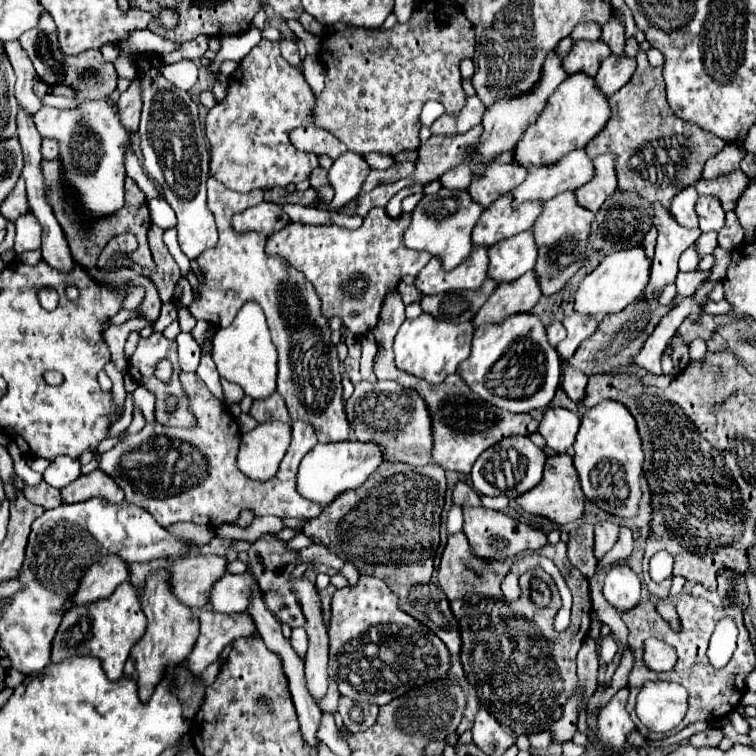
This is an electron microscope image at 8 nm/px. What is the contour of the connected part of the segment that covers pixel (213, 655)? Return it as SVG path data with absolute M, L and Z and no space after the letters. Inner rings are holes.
M199 610L201 634L195 642L187 666L191 672L201 674L209 664L217 662L225 646L229 646L239 636L255 636L255 622L247 612L221 614L215 610Z

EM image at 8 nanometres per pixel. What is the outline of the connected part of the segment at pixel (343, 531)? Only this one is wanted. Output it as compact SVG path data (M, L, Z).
M403 462L385 464L389 466L385 468L385 474L381 474L381 478L369 478L361 488L347 490L341 496L337 496L335 502L331 502L331 506L327 506L317 518L309 520L301 532L313 538L317 544L327 546L339 558L351 562L359 570L359 574L381 578L399 596L399 608L417 618L419 622L423 622L427 628L431 628L445 642L451 656L459 658L461 634L459 624L455 622L455 614L451 612L451 606L443 590L439 590L437 586L427 586L431 582L433 560L439 548L439 522L445 500L445 470L435 464L429 466L407 466Z

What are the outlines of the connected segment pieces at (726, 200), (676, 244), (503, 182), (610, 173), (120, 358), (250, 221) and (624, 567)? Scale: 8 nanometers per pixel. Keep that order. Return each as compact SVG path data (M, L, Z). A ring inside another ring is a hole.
M735 170L727 176L717 176L713 180L697 180L695 188L699 196L717 196L721 200L721 206L725 212L735 210L735 200L739 200L739 194L747 188L747 174L743 170Z
M653 204L655 208L655 226L659 230L657 238L657 248L653 256L653 266L651 266L651 280L639 300L645 302L657 302L659 296L663 294L667 284L675 284L677 278L677 260L679 256L695 244L699 238L701 230L685 230L681 228L675 218L671 216L669 210L663 210L659 204Z
M491 164L483 178L475 178L469 186L469 194L475 202L487 208L495 198L515 190L527 178L527 170L519 164Z
M601 154L595 158L595 176L587 184L575 190L577 200L583 208L597 212L601 204L619 190L617 178L615 178L615 154Z
M127 320L125 324L121 326L109 326L103 334L109 350L111 350L111 360L115 364L115 368L125 374L127 372L127 360L125 360L125 352L123 352L123 346L125 346L125 340L127 336L133 332L133 330L141 330L146 326L151 326L153 321L149 320Z
M261 202L233 216L235 230L243 230L243 232L255 230L255 232L263 232L265 236L271 236L273 232L285 228L287 224L289 224L289 216L285 214L283 206L273 202Z
M617 562L607 570L603 582L603 596L609 604L617 606L619 614L631 610L639 602L639 592L639 576L631 570L627 562Z

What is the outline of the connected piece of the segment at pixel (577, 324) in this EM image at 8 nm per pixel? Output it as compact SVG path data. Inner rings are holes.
M571 314L563 320L563 326L567 330L567 338L557 344L561 358L571 358L575 350L581 346L583 340L587 340L591 334L595 334L597 318L583 318L583 314Z

